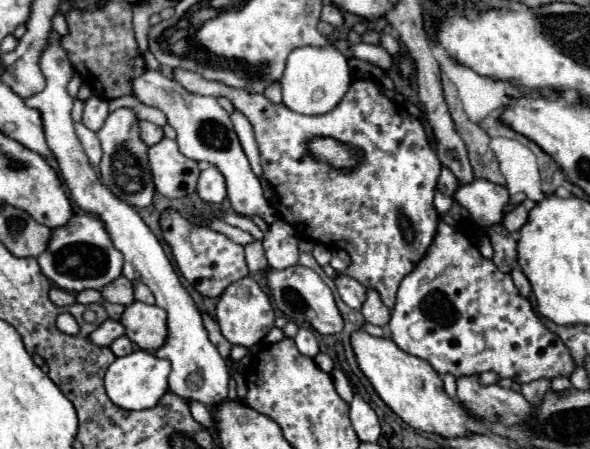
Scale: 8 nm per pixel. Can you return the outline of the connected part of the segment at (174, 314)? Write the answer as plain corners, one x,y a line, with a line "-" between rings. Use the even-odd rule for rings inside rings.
56,30
50,32
48,46
40,54
40,70
44,74
46,86
42,92
36,92
30,98
26,98
26,106
38,108
42,112
48,146
56,156
60,156
58,158
60,170
72,192
72,200
76,202
78,208
88,210
100,220
104,220
114,240
114,246
124,254
124,276
128,280
144,282
156,296
156,304
168,312
168,340
154,354
158,358
168,358
172,364
172,372
168,376
170,390
184,400
194,398
206,406
214,406
226,400
228,380
230,380
226,362
218,354
216,346
210,342
208,332
202,326
200,312
194,300
190,298
190,294
186,292
186,288
180,284
180,278
174,272
162,244
158,242
158,238
152,234
152,230
144,224
144,220
138,216
138,212
132,206
116,198
104,184
100,184
96,172
90,168
88,156
84,156
84,148
74,134
74,124
70,116
74,98
66,90
70,78
74,76
74,68
72,68
72,62
68,60
68,52
60,48
60,34

